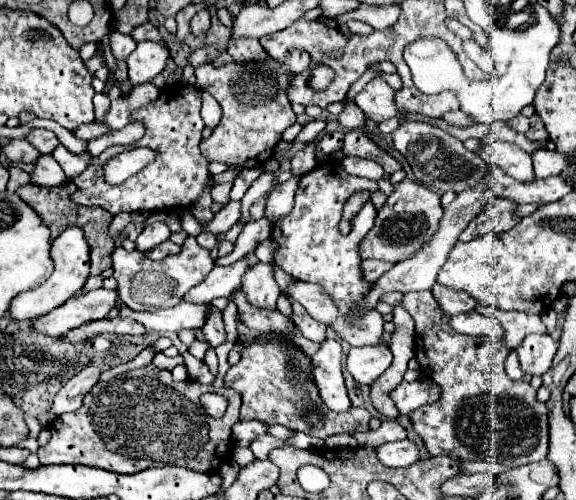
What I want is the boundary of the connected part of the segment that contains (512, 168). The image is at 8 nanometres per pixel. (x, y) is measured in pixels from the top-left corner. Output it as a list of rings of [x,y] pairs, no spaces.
[[[484,136],[482,142],[484,142],[484,146],[480,150],[480,156],[490,166],[504,170],[514,180],[522,180],[522,182],[536,180],[534,168],[532,168],[532,158],[520,146],[496,140],[492,136]]]

